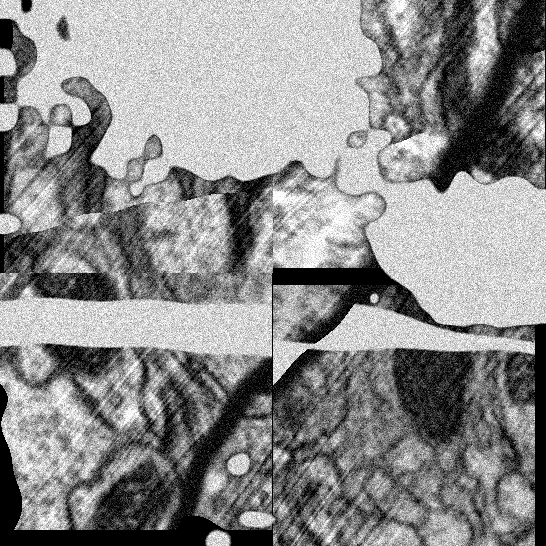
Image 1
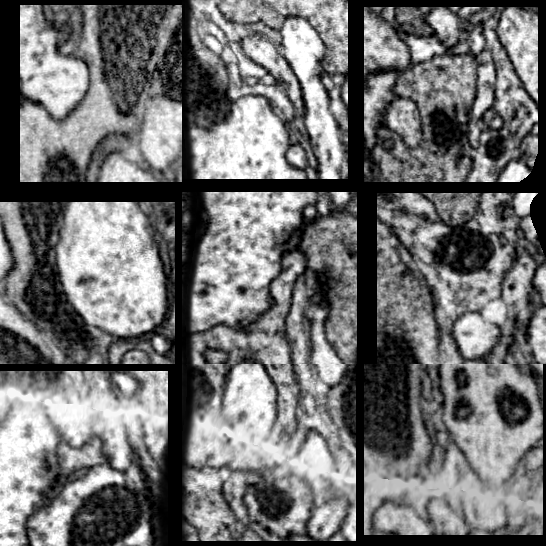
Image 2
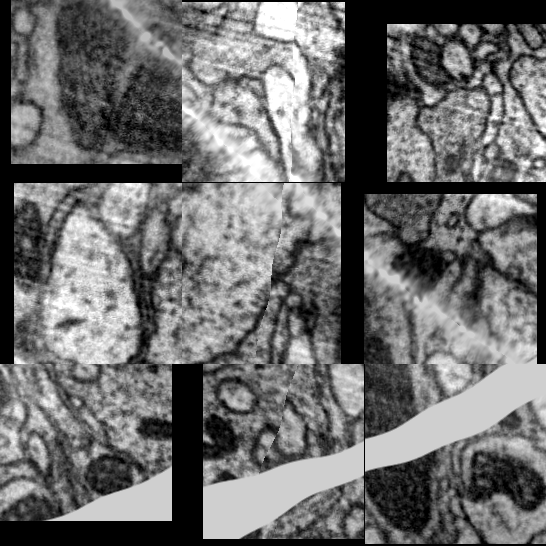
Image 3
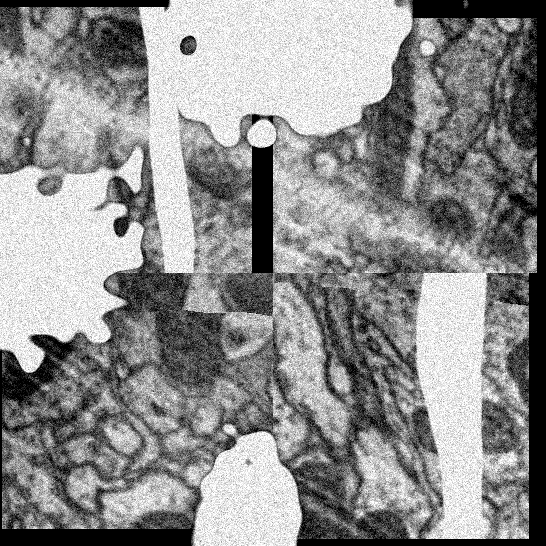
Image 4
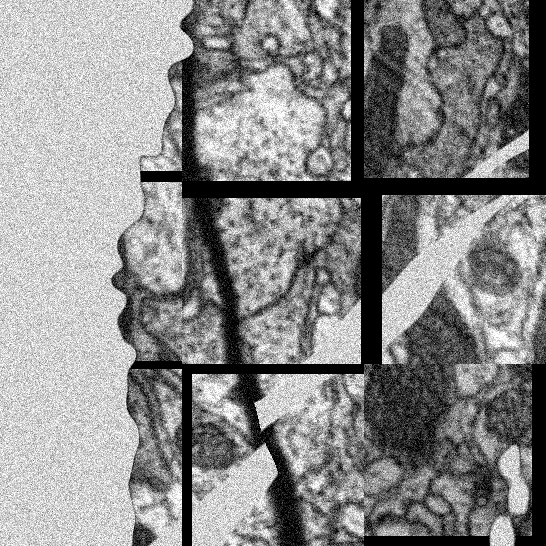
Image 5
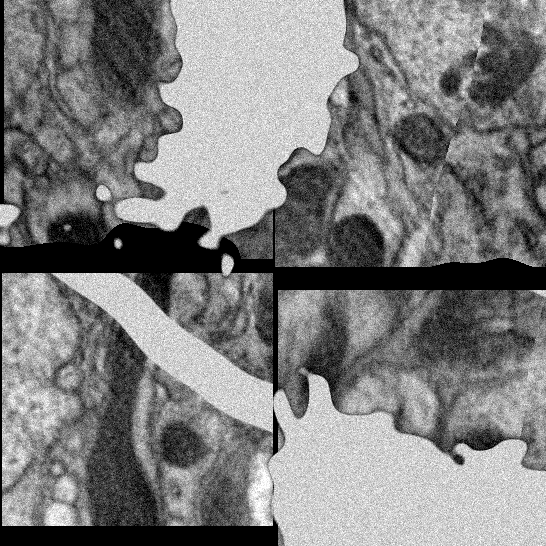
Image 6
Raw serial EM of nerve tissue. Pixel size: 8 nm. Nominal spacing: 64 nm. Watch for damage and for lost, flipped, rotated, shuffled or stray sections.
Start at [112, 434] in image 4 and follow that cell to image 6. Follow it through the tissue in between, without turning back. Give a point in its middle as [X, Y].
[55, 142]

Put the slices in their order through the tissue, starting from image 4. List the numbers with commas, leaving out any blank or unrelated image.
4, 6, 5, 1, 3, 2

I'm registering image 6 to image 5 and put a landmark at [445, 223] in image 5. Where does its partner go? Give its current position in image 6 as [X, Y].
[157, 418]

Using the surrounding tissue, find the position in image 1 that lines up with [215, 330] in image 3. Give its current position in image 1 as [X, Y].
[368, 209]

